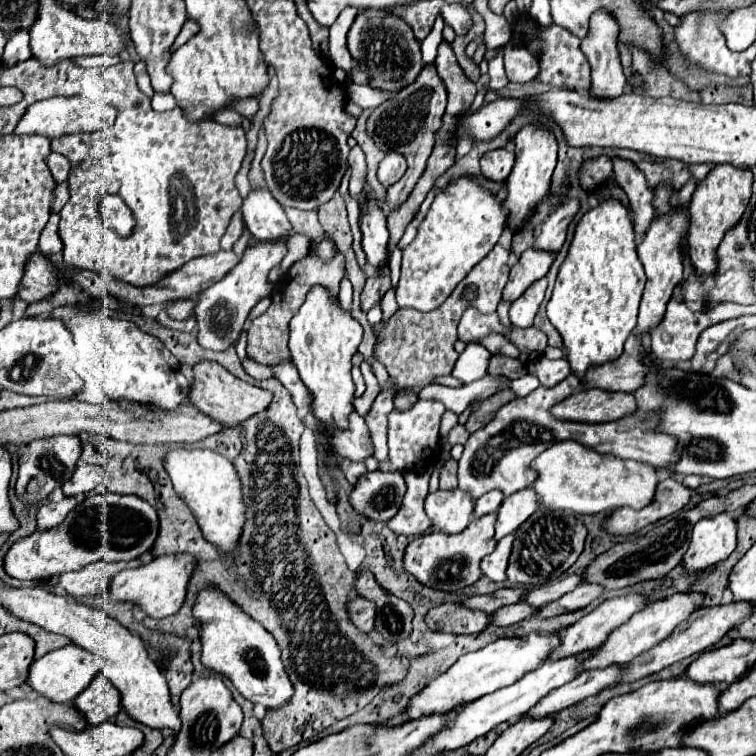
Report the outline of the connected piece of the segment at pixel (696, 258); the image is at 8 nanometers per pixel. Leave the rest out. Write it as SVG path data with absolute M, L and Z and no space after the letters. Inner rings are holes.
M730 164L714 166L712 172L708 174L708 178L698 184L698 188L690 200L690 234L688 234L688 246L690 246L688 254L690 254L690 262L696 270L696 274L714 274L716 272L716 268L718 268L716 250L718 250L724 234L738 224L738 218L744 214L746 204L750 200L750 194L752 194L752 172L746 168L730 166Z

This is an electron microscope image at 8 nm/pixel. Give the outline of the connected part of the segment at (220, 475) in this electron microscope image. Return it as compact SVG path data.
M170 450L162 458L162 464L174 484L176 496L190 508L194 514L202 536L212 542L222 554L234 554L238 548L238 538L242 534L244 518L246 518L246 504L242 498L242 482L234 464L212 450Z

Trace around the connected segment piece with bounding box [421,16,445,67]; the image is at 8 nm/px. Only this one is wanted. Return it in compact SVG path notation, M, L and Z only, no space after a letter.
M441 16L436 18L434 26L430 34L421 42L421 53L423 67L435 62L438 46L442 42L442 31L444 28L444 20Z

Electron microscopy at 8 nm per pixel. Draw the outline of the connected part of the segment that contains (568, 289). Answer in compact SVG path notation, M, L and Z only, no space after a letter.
M604 200L602 204L592 208L588 214L584 214L580 224L576 226L576 234L570 244L570 252L568 252L564 264L560 266L556 286L546 304L548 320L560 332L564 350L566 350L566 360L570 362L572 374L580 382L586 380L584 376L590 366L606 364L610 360L616 360L622 354L624 342L630 336L632 328L636 326L638 304L642 298L644 282L646 282L646 276L644 276L644 268L636 254L634 228L630 222L630 214L618 200Z

